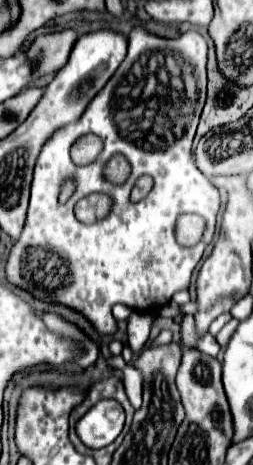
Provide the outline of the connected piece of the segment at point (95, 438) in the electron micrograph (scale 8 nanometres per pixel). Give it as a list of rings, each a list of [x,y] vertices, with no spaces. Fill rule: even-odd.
[[[100,401],[76,424],[81,441],[90,449],[102,449],[110,445],[124,427],[124,409],[118,401]]]

